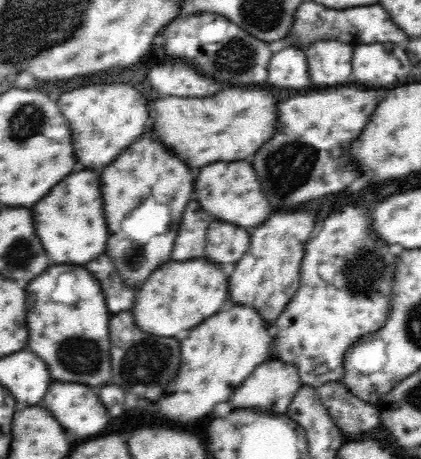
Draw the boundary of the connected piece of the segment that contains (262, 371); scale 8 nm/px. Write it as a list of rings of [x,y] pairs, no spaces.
[[[271,359],[255,367],[229,401],[235,405],[233,409],[260,407],[276,415],[287,414],[292,398],[300,388],[295,365]]]

